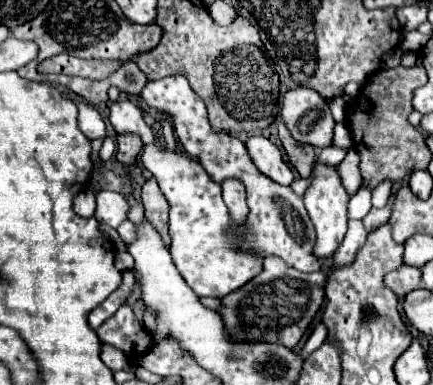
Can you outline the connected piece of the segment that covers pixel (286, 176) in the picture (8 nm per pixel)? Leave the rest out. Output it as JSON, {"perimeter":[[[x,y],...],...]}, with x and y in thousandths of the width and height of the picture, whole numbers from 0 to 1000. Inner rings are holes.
{"perimeter":[[[582,353],[564,374],[568,374],[568,390],[577,400],[577,416],[587,421],[587,431],[605,452],[637,468],[642,478],[670,483],[670,473],[679,468],[679,452],[674,452],[670,431],[656,421],[651,395],[619,358]]]}

